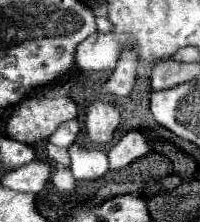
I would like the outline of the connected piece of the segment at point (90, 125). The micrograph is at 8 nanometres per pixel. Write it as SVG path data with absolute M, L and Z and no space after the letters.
M94 98L86 106L84 132L96 144L110 144L120 126L120 112L108 100Z

